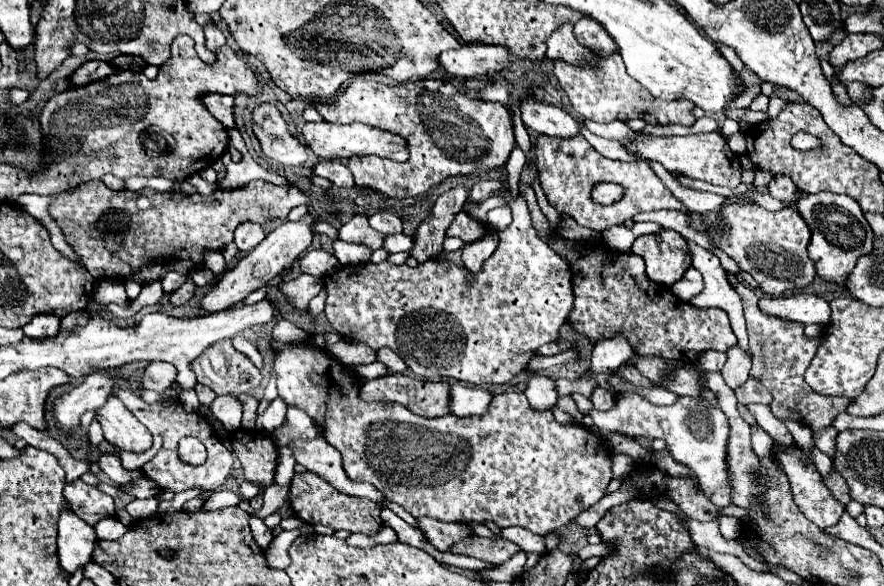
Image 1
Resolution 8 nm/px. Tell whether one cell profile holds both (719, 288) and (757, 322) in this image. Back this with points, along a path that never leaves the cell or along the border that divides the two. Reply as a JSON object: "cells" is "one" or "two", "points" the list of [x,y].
{"cells":"two","points":[[726,273],[727,281],[741,298],[751,357]]}

